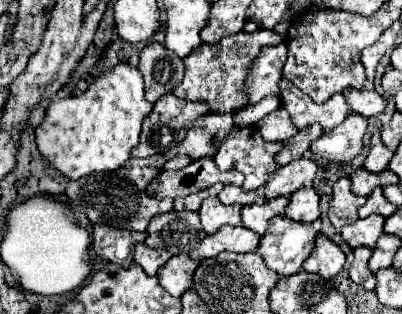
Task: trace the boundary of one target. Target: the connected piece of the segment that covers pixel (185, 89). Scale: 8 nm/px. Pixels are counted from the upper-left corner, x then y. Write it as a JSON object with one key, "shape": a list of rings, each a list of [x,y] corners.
{"shape":[[[258,29],[254,33],[242,31],[234,37],[222,39],[218,45],[204,43],[200,49],[194,49],[194,53],[190,53],[184,59],[186,75],[182,83],[174,89],[174,95],[186,101],[206,101],[212,107],[212,111],[236,113],[246,105],[246,95],[242,93],[242,85],[246,81],[246,73],[254,57],[262,49],[262,45],[280,45],[280,43],[286,43],[286,39],[270,29]]]}

